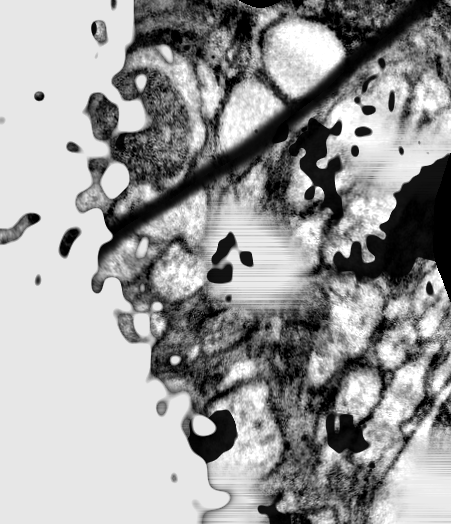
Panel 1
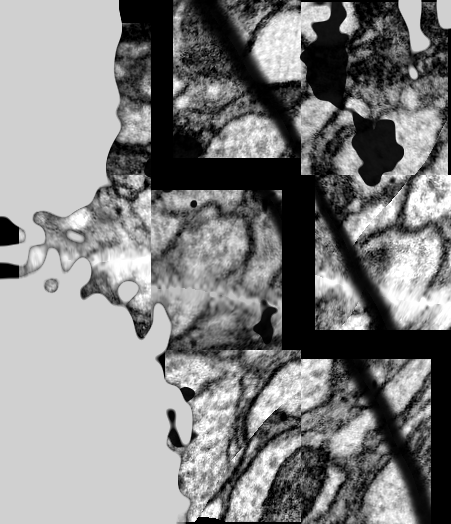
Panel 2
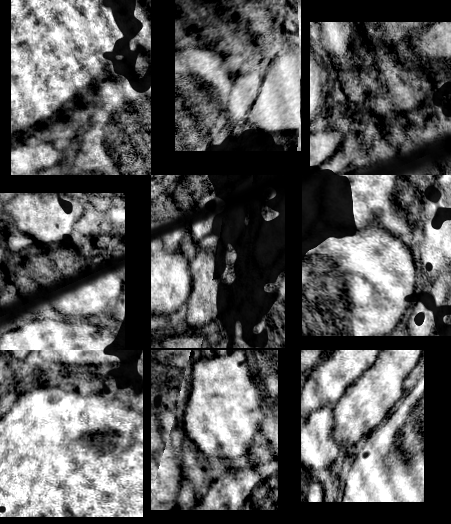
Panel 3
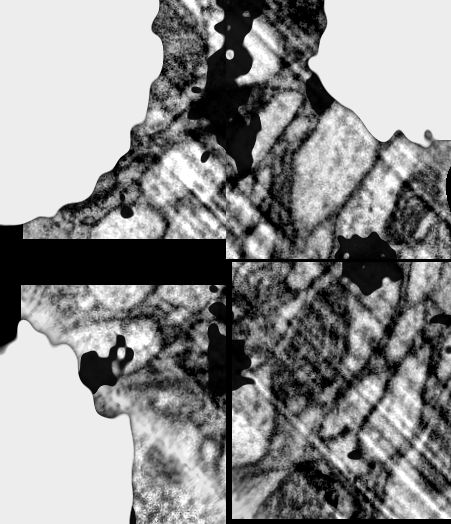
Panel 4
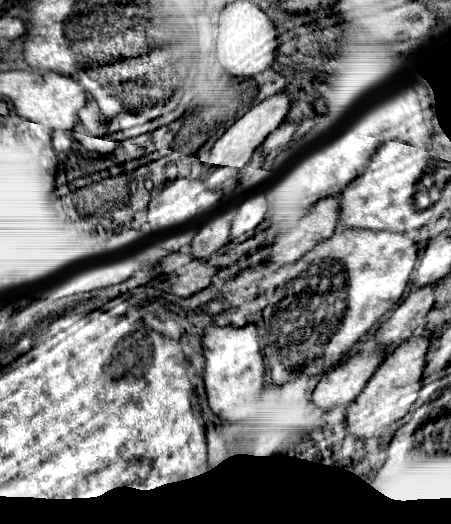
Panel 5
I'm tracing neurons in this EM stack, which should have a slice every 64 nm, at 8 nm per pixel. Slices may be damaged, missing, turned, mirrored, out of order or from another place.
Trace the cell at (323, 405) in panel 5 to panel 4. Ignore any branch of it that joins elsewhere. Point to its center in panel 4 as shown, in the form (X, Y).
(350, 412)

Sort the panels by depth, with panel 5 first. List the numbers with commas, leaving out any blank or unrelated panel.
5, 4, 3, 2, 1

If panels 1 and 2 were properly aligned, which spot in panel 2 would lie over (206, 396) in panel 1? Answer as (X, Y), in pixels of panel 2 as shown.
(293, 355)

